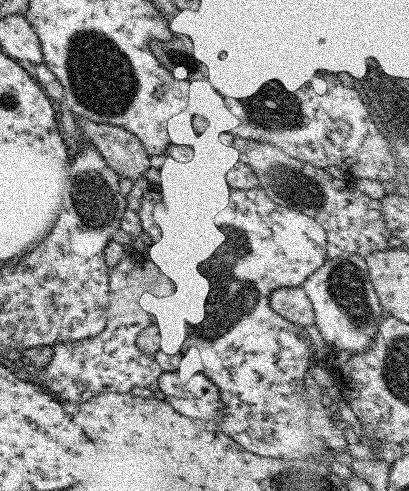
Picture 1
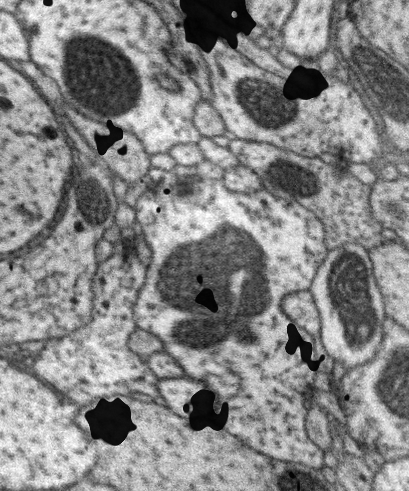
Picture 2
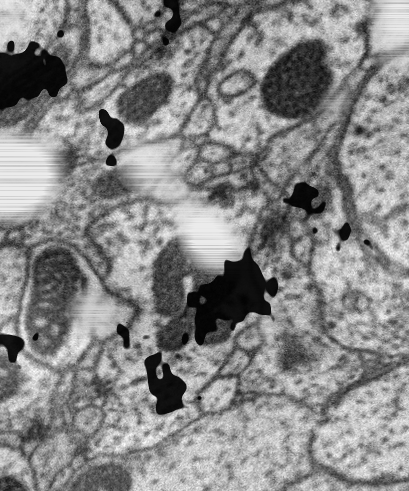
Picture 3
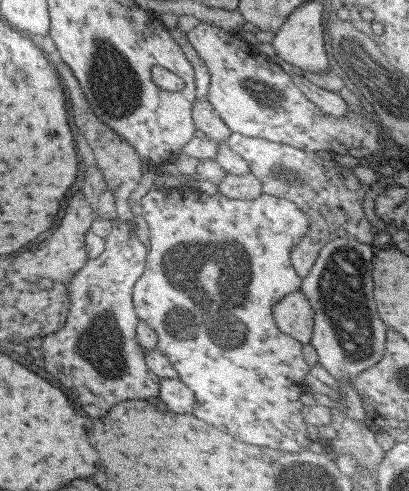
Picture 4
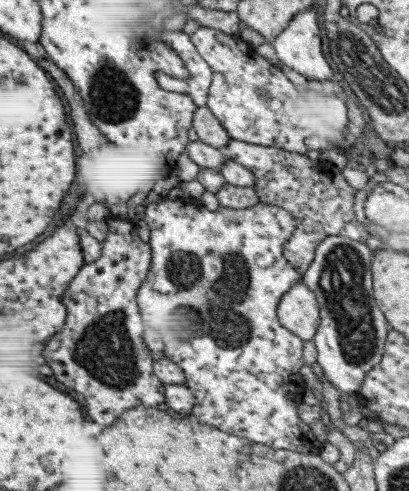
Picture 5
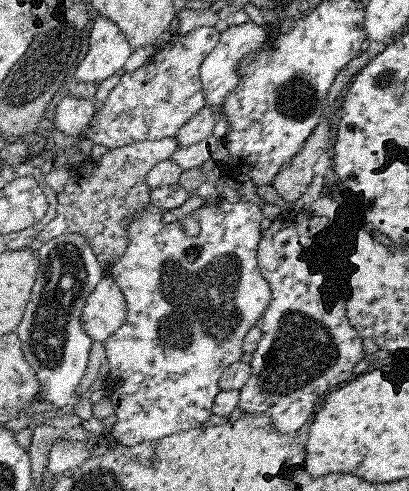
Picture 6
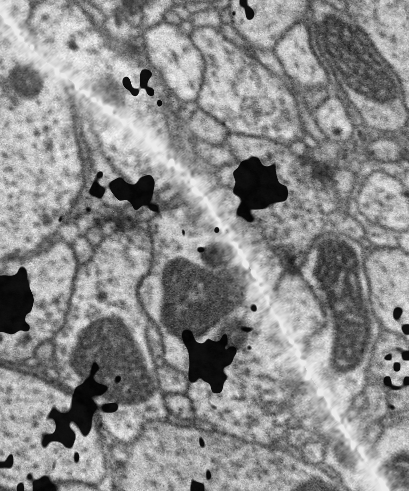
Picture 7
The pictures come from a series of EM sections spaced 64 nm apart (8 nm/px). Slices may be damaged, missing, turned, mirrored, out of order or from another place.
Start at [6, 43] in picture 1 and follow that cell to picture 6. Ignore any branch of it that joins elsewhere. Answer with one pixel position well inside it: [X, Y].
[386, 12]

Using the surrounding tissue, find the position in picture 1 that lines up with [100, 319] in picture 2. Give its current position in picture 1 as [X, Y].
[109, 320]

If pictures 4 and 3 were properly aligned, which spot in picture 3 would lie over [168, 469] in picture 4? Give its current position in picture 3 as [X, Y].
[230, 464]

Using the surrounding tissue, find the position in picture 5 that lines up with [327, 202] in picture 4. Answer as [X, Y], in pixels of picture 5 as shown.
[322, 205]

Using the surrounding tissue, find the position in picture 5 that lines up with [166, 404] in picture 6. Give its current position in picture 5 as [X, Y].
[239, 403]

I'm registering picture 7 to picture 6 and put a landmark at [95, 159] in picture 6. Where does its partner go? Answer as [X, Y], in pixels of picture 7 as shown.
[307, 157]

